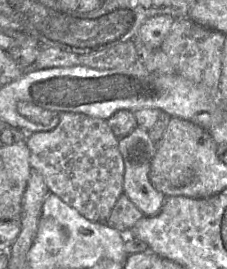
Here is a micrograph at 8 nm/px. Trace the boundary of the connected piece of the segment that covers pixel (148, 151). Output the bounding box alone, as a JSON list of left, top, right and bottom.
[119,126,166,217]

